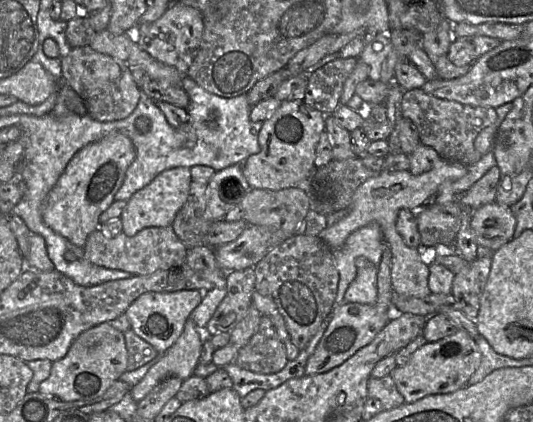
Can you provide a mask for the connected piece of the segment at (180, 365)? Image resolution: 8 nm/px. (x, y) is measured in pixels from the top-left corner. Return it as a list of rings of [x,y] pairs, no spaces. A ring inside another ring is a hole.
[[[187,319],[177,341],[148,370],[140,382],[131,388],[131,395],[140,402],[157,384],[165,378],[176,376],[182,380],[194,375],[199,364],[202,342],[205,334],[195,322]]]

